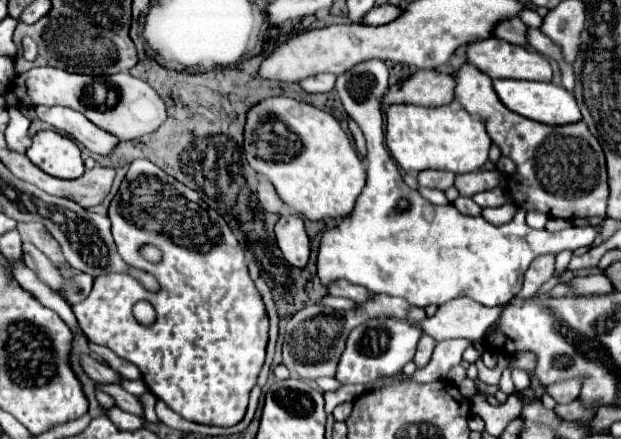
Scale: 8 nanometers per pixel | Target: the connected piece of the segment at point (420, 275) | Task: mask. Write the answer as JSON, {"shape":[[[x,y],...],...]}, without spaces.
{"shape":[[[365,60],[351,70],[337,76],[335,90],[345,106],[345,112],[359,124],[367,140],[367,186],[357,198],[355,210],[349,218],[343,218],[339,226],[325,230],[317,256],[317,276],[323,286],[329,286],[341,278],[351,284],[361,284],[375,294],[401,296],[411,304],[425,308],[429,304],[445,304],[459,296],[469,296],[483,306],[501,306],[507,304],[513,296],[519,294],[523,286],[523,274],[529,264],[541,254],[559,254],[561,250],[575,250],[579,246],[591,246],[596,235],[601,232],[602,223],[594,228],[575,228],[569,226],[559,232],[533,230],[525,224],[525,210],[517,208],[515,218],[509,224],[493,226],[483,216],[465,216],[453,206],[435,206],[425,200],[417,190],[409,188],[403,182],[403,176],[389,156],[383,144],[383,110],[381,98],[387,90],[389,70],[383,60]]]}

